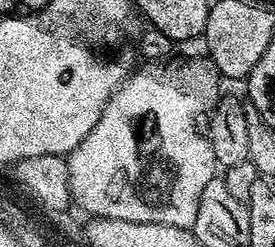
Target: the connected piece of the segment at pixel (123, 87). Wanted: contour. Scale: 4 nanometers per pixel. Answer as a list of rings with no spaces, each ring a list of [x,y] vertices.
[[[203,59],[184,60],[181,64],[168,64],[172,62],[148,62],[137,67],[132,75],[117,88],[115,94],[106,102],[102,110],[102,118],[98,118],[98,124],[78,147],[69,152],[66,159],[69,168],[69,190],[71,199],[75,207],[80,207],[82,211],[89,212],[87,215],[92,218],[102,220],[121,220],[122,222],[146,222],[147,224],[157,224],[158,226],[178,226],[179,228],[191,229],[194,218],[198,218],[198,198],[202,198],[202,190],[206,187],[206,182],[210,182],[218,172],[218,165],[214,158],[212,142],[203,131],[196,129],[196,119],[200,115],[211,113],[216,107],[222,95],[221,77],[215,68],[209,66]]]

